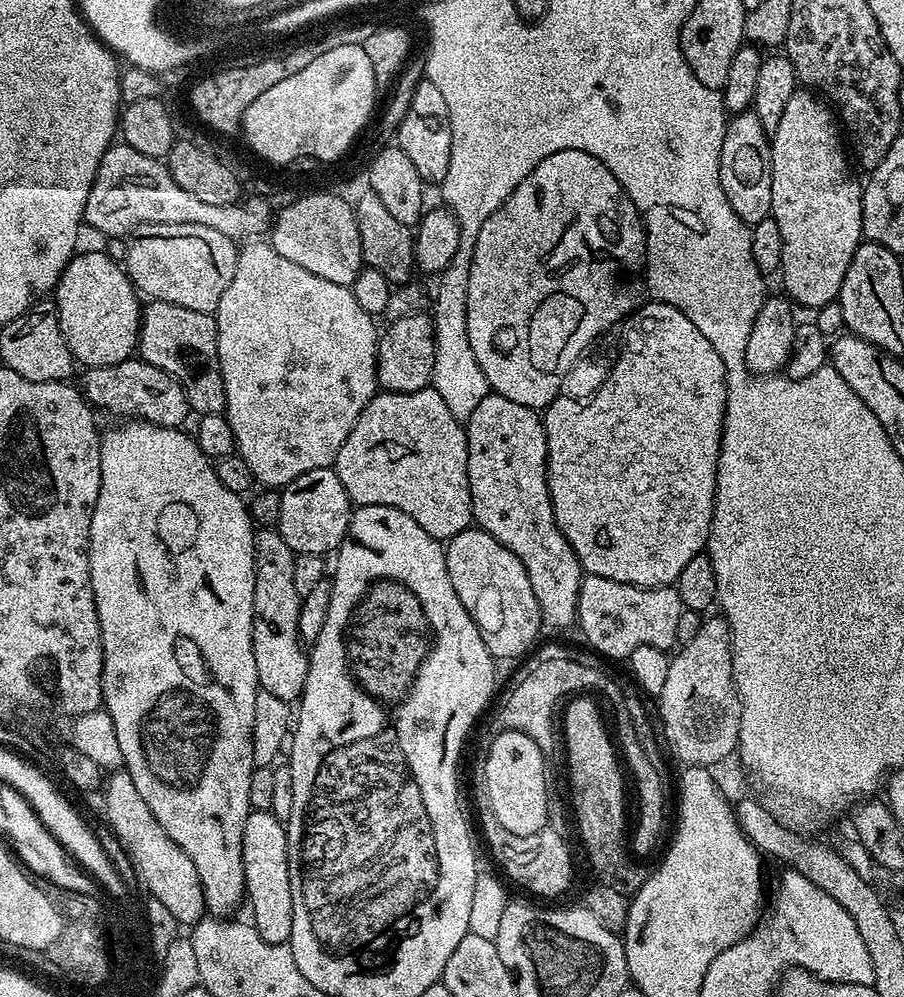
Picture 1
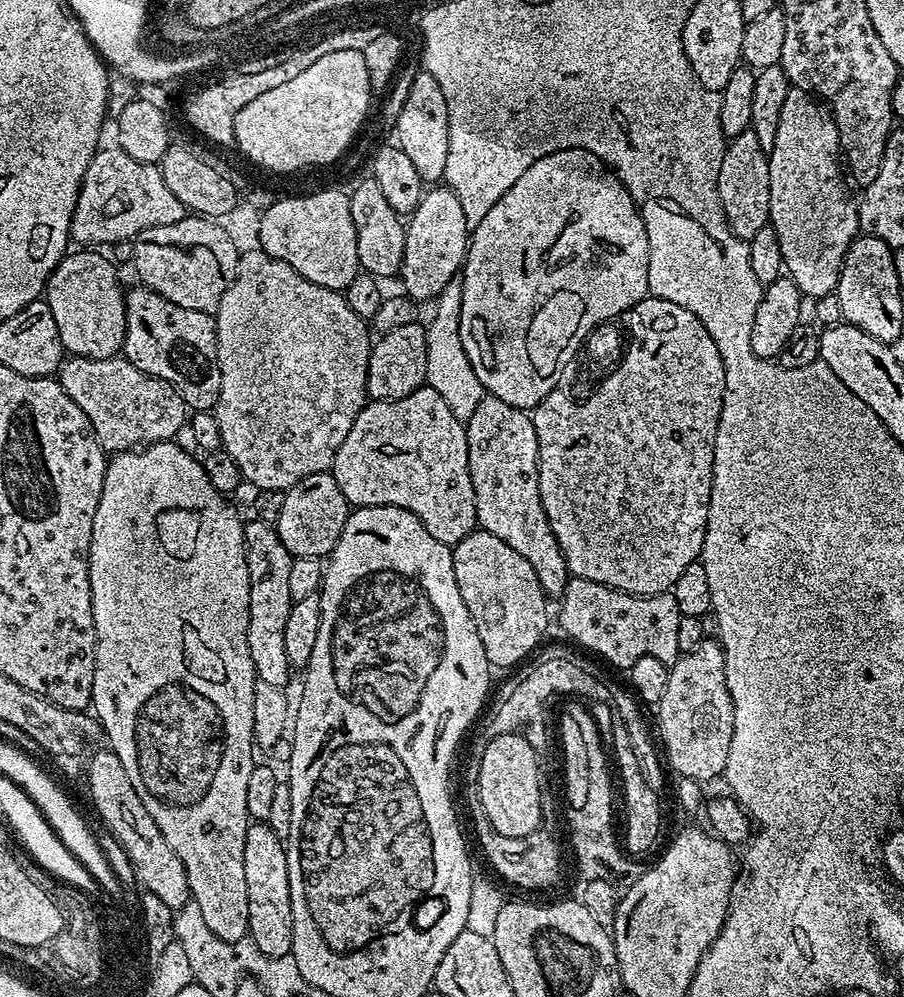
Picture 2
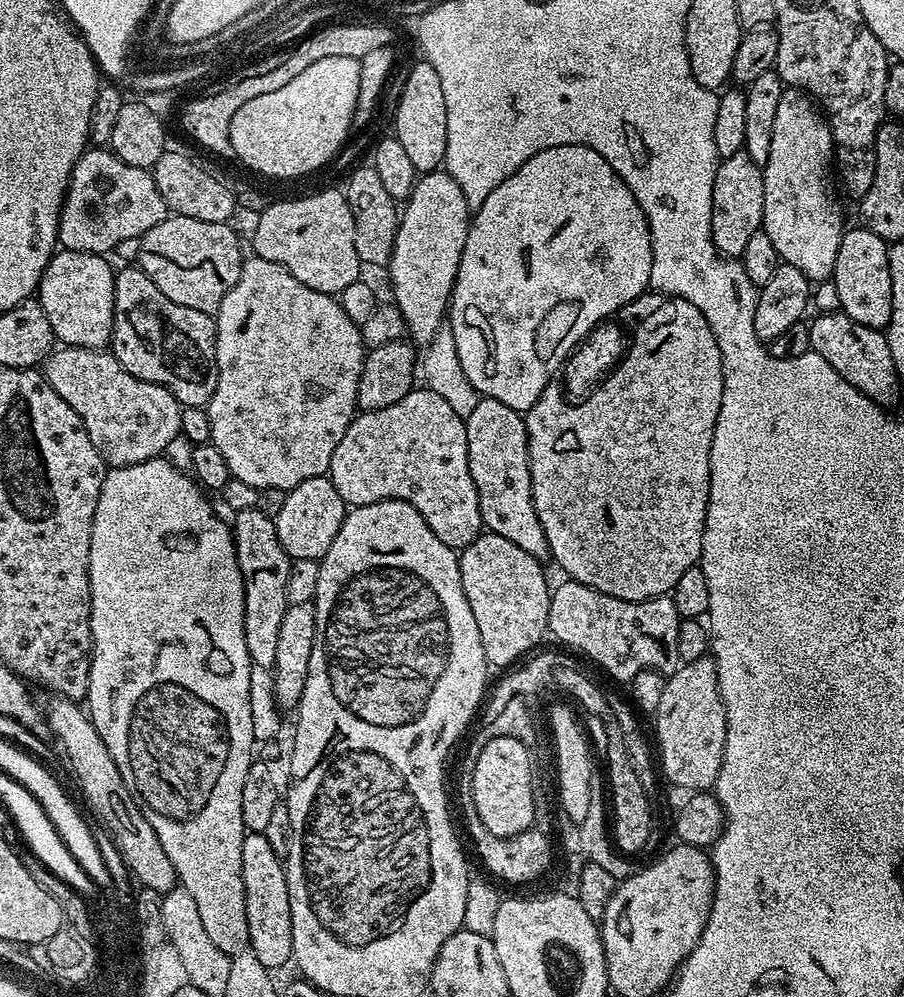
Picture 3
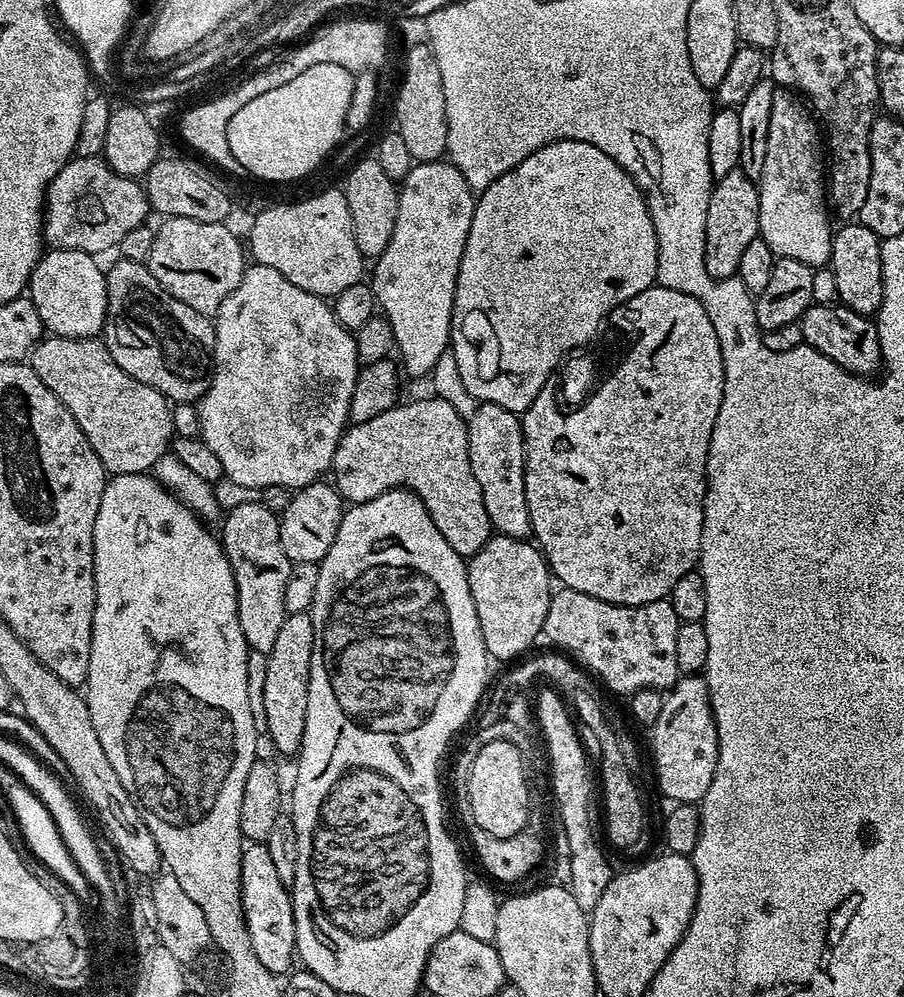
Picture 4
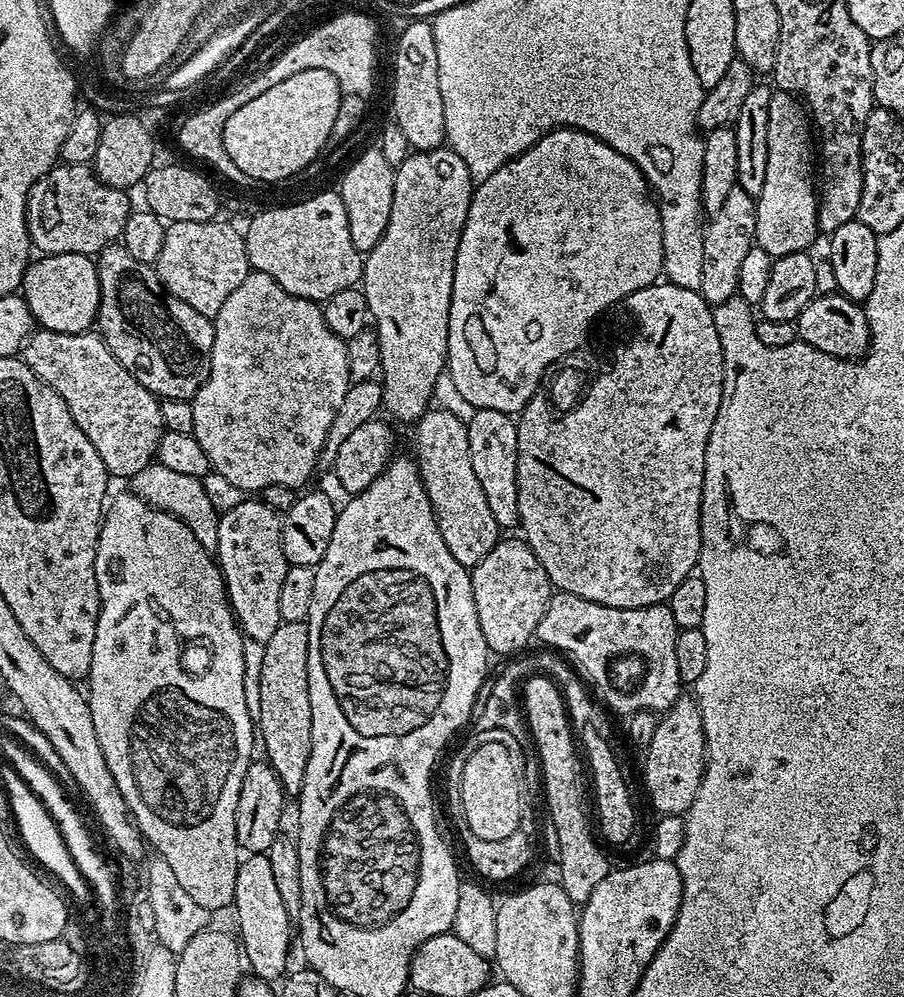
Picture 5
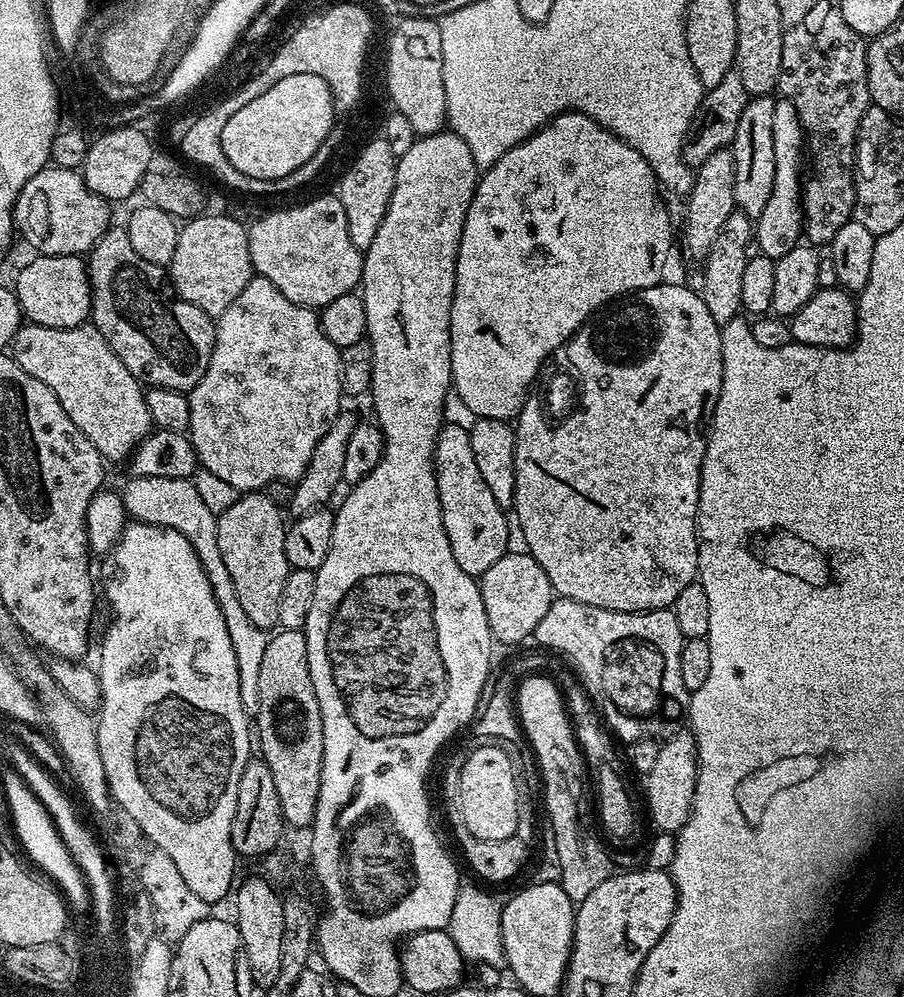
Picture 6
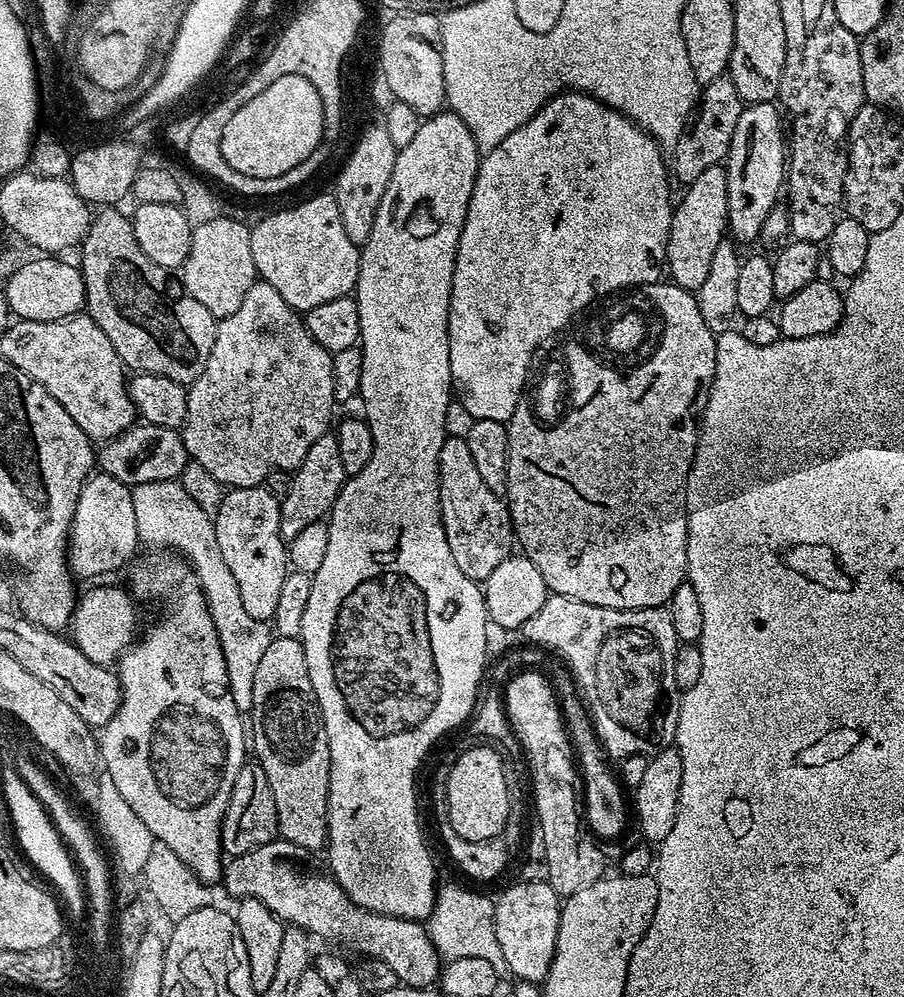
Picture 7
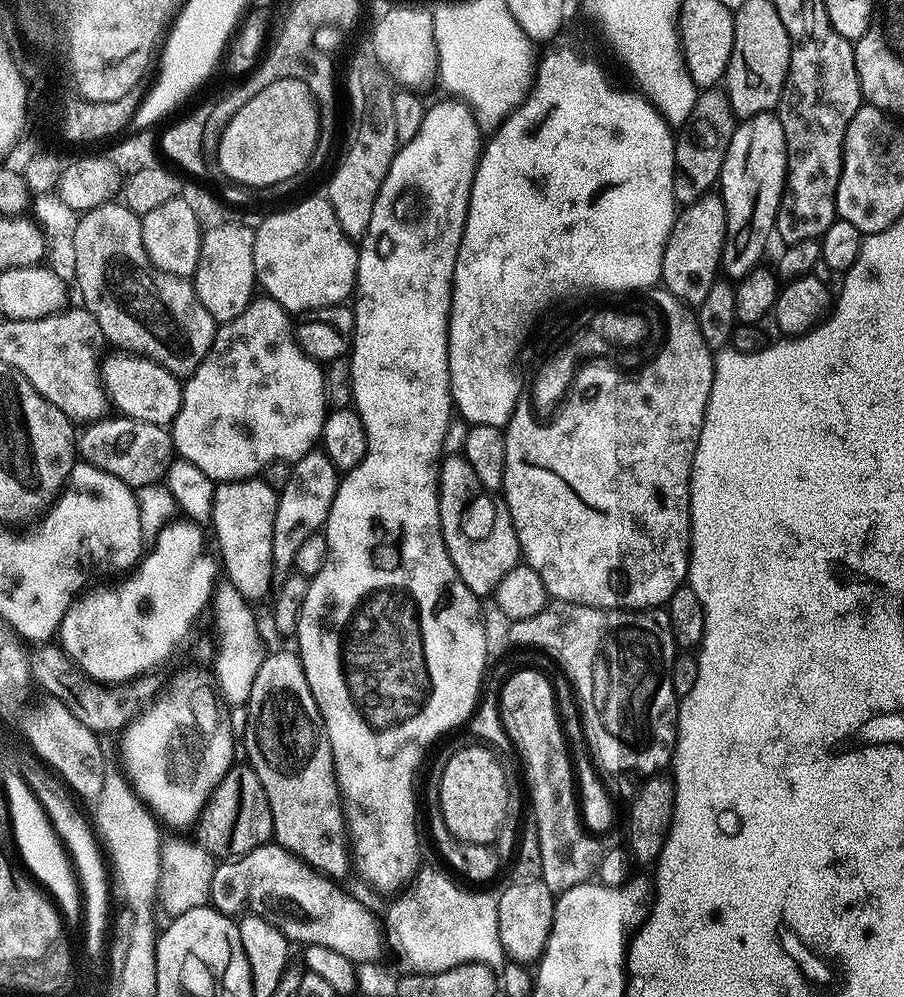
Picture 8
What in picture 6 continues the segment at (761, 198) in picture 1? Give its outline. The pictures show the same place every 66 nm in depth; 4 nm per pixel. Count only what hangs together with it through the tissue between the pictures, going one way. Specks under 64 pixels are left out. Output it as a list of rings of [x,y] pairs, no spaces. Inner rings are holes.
[[[737,210],[726,218],[722,230],[718,230],[718,236],[714,238],[714,244],[710,246],[710,250],[704,255],[702,261],[704,285],[699,285],[698,291],[702,302],[706,302],[706,310],[710,310],[710,314],[713,315],[718,325],[722,326],[726,321],[733,320],[741,315],[742,273],[746,270],[746,262],[753,244],[753,217]]]

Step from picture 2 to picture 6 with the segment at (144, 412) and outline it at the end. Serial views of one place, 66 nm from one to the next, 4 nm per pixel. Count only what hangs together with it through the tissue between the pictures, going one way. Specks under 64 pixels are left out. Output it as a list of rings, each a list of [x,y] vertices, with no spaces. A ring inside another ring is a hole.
[[[31,322],[21,323],[18,334],[14,334],[12,339],[10,355],[18,362],[18,366],[22,366],[22,370],[26,370],[26,374],[38,378],[38,382],[46,382],[46,386],[54,390],[54,398],[62,402],[62,410],[70,414],[70,422],[74,422],[74,426],[78,426],[78,430],[82,430],[82,434],[90,438],[90,442],[105,461],[127,461],[138,445],[147,438],[148,433],[153,431],[150,406],[141,381],[130,374],[126,366],[122,366],[118,354],[114,354],[95,324],[85,322],[73,328],[51,328]]]

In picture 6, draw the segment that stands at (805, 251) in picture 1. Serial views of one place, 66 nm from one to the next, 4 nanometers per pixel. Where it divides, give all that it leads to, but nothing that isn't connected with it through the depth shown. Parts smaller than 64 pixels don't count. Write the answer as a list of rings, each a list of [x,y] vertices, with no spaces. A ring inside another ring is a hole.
[[[780,98],[777,99],[776,105],[774,106],[774,188],[770,190],[770,198],[766,201],[766,207],[762,209],[762,214],[755,217],[754,220],[754,244],[758,249],[759,255],[768,256],[770,259],[776,261],[780,256],[786,254],[792,247],[801,243],[802,237],[804,236],[804,205],[802,203],[802,175],[800,176],[800,152],[802,156],[802,149],[805,147],[806,137],[804,134],[804,127],[800,121],[800,115],[798,110],[794,110],[794,102]]]

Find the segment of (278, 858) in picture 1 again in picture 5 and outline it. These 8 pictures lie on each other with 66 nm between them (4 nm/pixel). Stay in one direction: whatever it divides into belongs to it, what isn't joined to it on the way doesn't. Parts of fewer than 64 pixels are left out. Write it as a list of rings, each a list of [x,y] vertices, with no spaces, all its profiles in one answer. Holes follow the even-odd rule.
[[[248,854],[241,859],[231,907],[236,908],[236,924],[240,927],[238,940],[247,967],[248,964],[252,967],[251,975],[257,980],[279,981],[289,971],[288,947],[294,944],[294,920],[289,916],[286,906],[282,906],[267,855]]]

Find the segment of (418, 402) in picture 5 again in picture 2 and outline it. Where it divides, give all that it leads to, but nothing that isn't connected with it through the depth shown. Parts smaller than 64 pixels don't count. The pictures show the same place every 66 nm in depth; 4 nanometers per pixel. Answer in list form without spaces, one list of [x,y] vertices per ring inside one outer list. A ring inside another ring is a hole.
[[[432,186],[425,191],[418,206],[407,217],[406,254],[402,254],[399,279],[404,280],[403,291],[417,302],[435,301],[446,282],[457,279],[468,254],[470,226],[458,198],[447,186]]]

